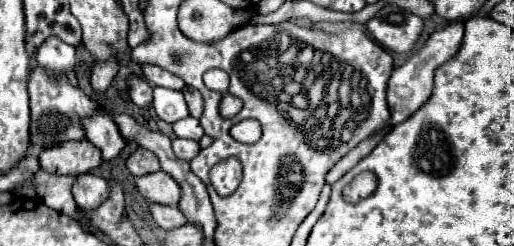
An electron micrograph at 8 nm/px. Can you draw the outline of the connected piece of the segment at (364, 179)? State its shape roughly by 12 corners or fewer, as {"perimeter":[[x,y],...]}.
{"perimeter":[[362,173],[344,189],[344,199],[360,201],[376,189],[376,177]]}

